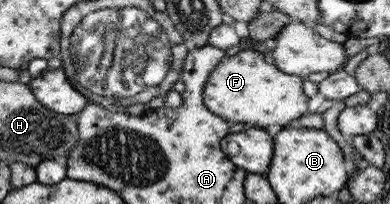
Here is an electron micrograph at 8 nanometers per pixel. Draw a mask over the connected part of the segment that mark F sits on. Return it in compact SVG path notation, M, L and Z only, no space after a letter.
M243 49L233 56L225 56L209 74L202 93L203 105L208 110L235 123L265 129L276 126L285 129L307 112L307 99L302 92L300 77L285 74L275 65L263 61L253 49Z

